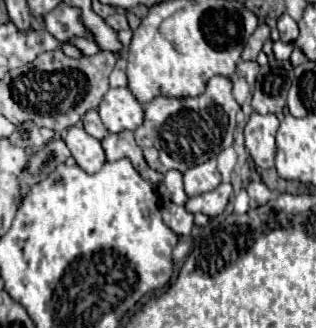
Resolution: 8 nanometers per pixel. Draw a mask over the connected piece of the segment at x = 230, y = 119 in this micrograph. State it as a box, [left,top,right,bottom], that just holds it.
[134,77,240,173]

